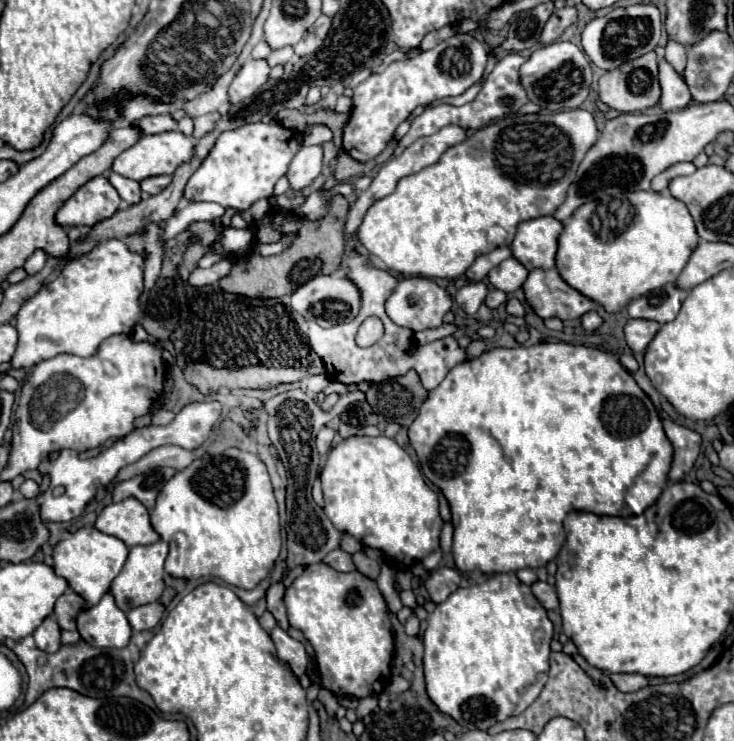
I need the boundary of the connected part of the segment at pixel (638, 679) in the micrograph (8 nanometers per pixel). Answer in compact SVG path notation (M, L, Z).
M625 673L625 675L609 675L611 681L615 683L615 687L619 691L639 691L641 687L647 685L647 677L645 675L635 675L635 673Z

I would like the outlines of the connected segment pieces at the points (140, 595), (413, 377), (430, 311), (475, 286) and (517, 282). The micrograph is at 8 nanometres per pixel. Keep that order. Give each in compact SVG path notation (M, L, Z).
M159 539L151 545L137 545L137 547L129 549L129 557L127 557L121 573L111 583L111 595L115 597L115 603L121 611L129 613L131 609L153 603L161 597L163 587L165 587L163 585L163 575L165 575L163 563L165 563L167 551L169 551L169 547L163 539Z
M409 371L405 377L385 379L383 383L371 385L367 391L367 401L373 411L385 421L395 421L401 427L409 427L415 421L425 397L427 389L415 371Z
M405 277L397 283L393 293L385 301L385 311L389 319L399 325L413 331L425 331L425 329L437 329L443 325L443 315L451 309L453 299L451 295L439 287L435 281L425 277Z
M467 283L457 291L455 299L467 315L473 315L479 309L479 305L485 301L485 295L487 295L485 283Z
M507 259L499 267L493 267L489 273L489 283L495 289L501 289L505 293L515 293L527 279L529 271L517 261L517 259Z

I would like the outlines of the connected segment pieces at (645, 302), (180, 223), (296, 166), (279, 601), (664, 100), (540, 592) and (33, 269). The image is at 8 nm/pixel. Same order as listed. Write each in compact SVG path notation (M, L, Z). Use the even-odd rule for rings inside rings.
M675 281L667 283L663 289L661 289L665 295L655 295L655 293L647 293L645 297L641 299L635 299L629 303L627 311L629 311L629 317L635 317L635 319L655 319L659 323L667 323L667 321L673 321L687 297L687 291L685 289L679 289Z
M185 199L179 203L177 213L167 221L165 225L165 233L163 239L169 241L175 235L179 235L181 231L185 231L191 223L197 221L215 221L219 217L223 217L225 209L217 203L187 203Z
M319 145L299 149L299 153L289 163L289 171L287 171L289 187L293 191L301 191L309 187L311 181L321 173L321 159L323 159L323 149Z
M277 581L273 583L269 589L267 589L267 611L273 613L273 617L277 619L277 625L281 629L289 629L289 621L287 621L287 611L285 611L285 603L283 603L283 581Z
M663 57L659 61L659 83L661 83L661 107L665 111L683 109L691 103L691 91L683 81L683 75L675 71L675 67Z
M537 581L531 585L535 597L543 603L545 609L559 609L559 601L557 601L557 593L555 589L549 585L549 583L543 583L543 581Z
M35 251L35 253L27 259L27 263L25 263L25 271L27 271L27 275L35 275L35 273L39 273L39 271L43 269L45 261L47 261L47 255L45 255L43 251Z

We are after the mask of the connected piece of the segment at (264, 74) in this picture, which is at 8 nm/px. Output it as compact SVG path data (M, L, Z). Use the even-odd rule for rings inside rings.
M247 61L241 71L235 75L231 87L229 87L229 101L239 103L245 97L251 97L263 83L269 79L269 65L267 61Z

